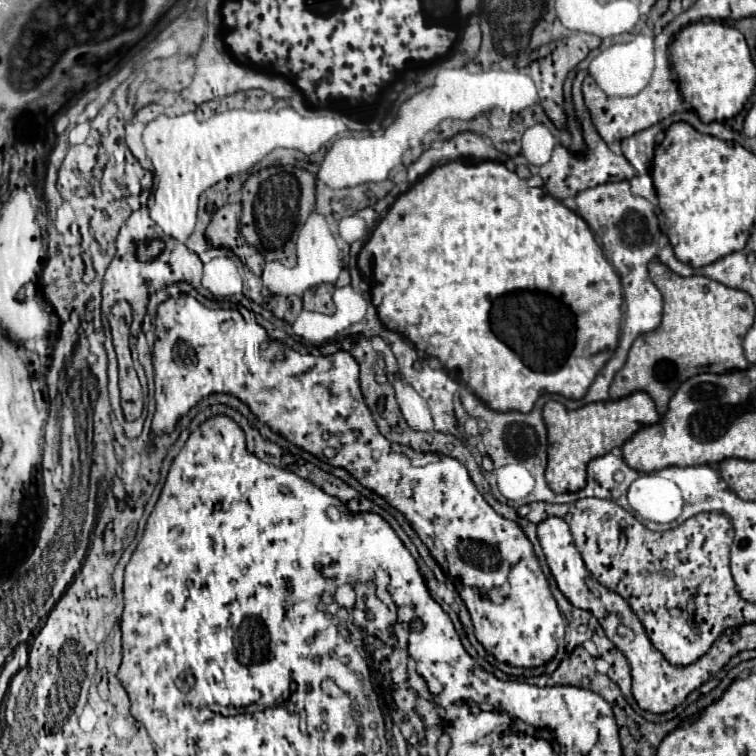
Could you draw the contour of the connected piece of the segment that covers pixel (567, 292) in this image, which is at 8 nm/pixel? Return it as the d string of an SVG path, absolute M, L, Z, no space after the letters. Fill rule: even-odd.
M467 159L467 161L451 161L451 163L443 165L443 167L435 167L433 171L429 171L429 173L427 173L419 183L415 183L407 193L399 195L397 201L389 207L387 215L385 215L385 217L381 219L381 223L375 227L375 231L373 231L373 235L371 235L371 241L367 241L367 243L363 245L363 249L361 249L361 253L359 253L359 259L357 259L357 265L359 265L365 281L367 281L369 287L371 287L373 305L377 307L383 325L385 325L387 329L391 329L391 331L395 331L395 327L397 327L397 331L399 331L401 335L405 335L419 351L423 351L423 353L429 355L429 357L437 357L439 363L441 363L447 371L451 371L461 383L465 383L467 387L471 387L473 393L475 393L487 407L491 407L493 411L499 411L499 413L503 413L503 411L523 411L523 413L529 413L529 411L533 409L535 401L537 401L543 393L557 393L557 395L563 395L563 397L567 397L567 399L583 399L583 395L589 391L591 383L595 381L595 377L599 375L599 371L607 365L607 361L613 357L613 353L615 353L615 349L617 349L617 345L619 345L621 315L623 315L623 313L621 313L621 305L623 305L623 285L621 285L621 277L619 277L617 269L605 259L603 249L597 245L591 229L587 227L587 223L583 221L583 217L579 217L575 211L567 209L567 207L565 207L559 199L555 199L547 189L543 189L543 187L531 187L531 185L527 183L527 179L521 179L515 171L507 169L507 167L505 167L503 163L499 163L499 161L469 161L469 159Z

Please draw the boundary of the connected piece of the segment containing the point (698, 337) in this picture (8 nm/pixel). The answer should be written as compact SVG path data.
M659 261L649 263L649 277L663 295L663 321L653 333L633 343L625 367L615 375L611 385L611 399L623 399L635 391L643 391L651 395L657 411L665 415L671 397L689 377L749 367L743 353L743 337L753 327L755 305L751 295L741 289L725 287L701 275L681 277Z

